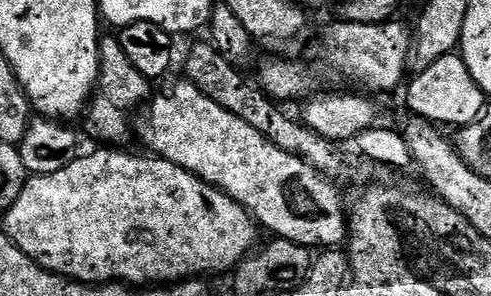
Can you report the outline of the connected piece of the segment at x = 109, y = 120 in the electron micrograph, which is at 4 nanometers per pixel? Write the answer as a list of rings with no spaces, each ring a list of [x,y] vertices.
[[[101,37],[100,77],[90,99],[90,105],[83,115],[84,126],[88,129],[89,136],[97,138],[100,144],[123,147],[125,145],[123,142],[128,138],[128,117],[131,116],[135,106],[143,107],[153,97],[152,86],[153,83],[146,76],[142,76],[142,72],[138,72],[134,64],[130,64],[130,56],[122,52],[119,37]]]

